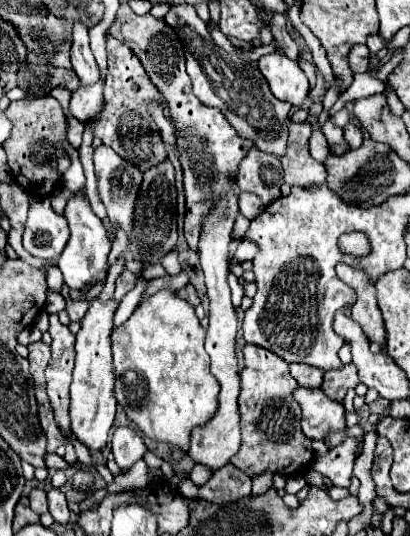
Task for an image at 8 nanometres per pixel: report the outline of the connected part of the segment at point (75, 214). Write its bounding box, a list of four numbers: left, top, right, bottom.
[57,189,111,291]

